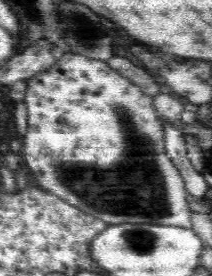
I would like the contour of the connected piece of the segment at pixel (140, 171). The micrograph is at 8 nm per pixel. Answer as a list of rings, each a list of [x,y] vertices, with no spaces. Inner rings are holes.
[[[64,53],[63,58],[60,58],[49,70],[39,72],[31,78],[27,78],[28,90],[23,98],[23,103],[27,107],[28,123],[27,132],[23,134],[22,158],[23,162],[33,172],[33,176],[37,178],[41,188],[52,192],[65,202],[82,210],[85,214],[103,219],[110,225],[121,225],[124,223],[134,224],[157,224],[162,226],[177,226],[185,229],[192,229],[191,209],[187,205],[186,188],[181,173],[173,161],[167,156],[165,139],[164,139],[164,124],[163,119],[158,114],[157,109],[153,104],[153,97],[143,94],[139,87],[133,85],[129,78],[121,76],[116,70],[113,70],[108,63],[100,60],[91,60],[84,56]]]

